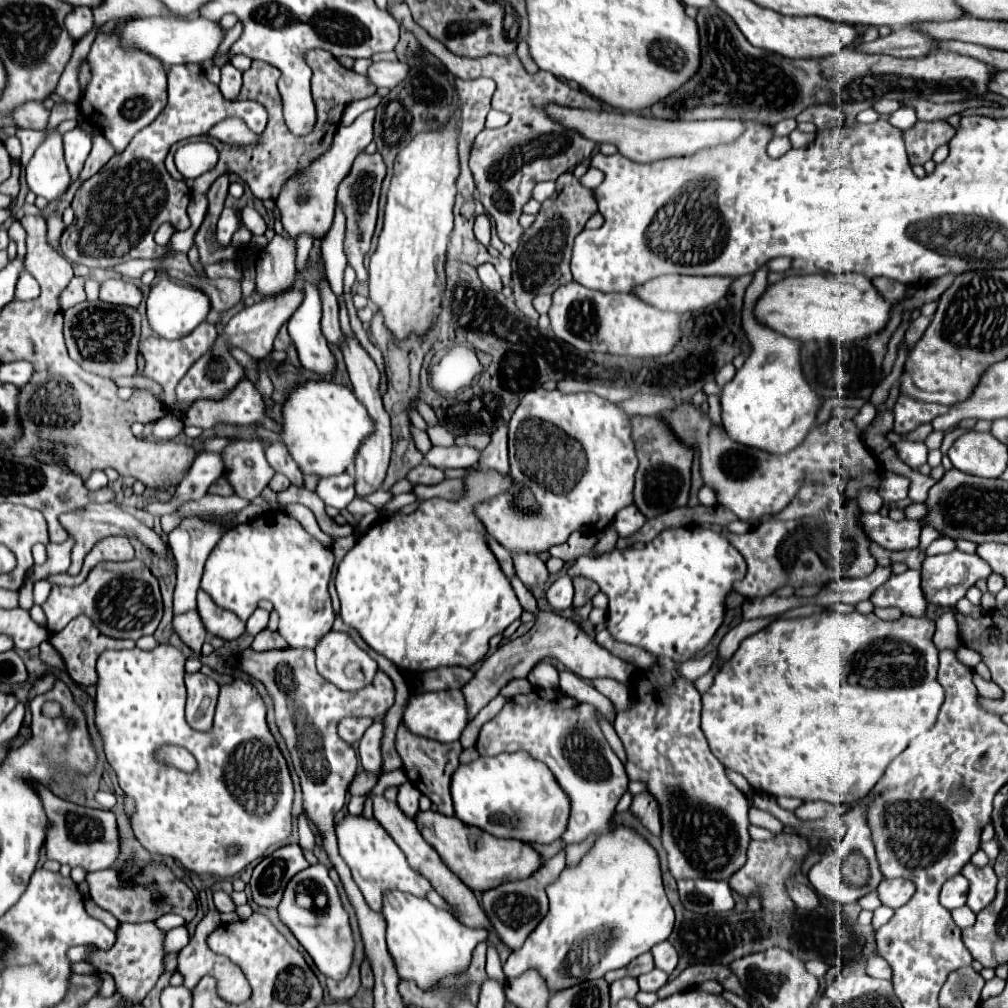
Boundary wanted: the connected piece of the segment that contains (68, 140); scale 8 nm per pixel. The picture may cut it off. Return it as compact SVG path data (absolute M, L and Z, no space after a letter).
M77 126L75 130L63 134L63 146L65 146L65 162L71 172L71 178L77 180L79 170L83 168L83 162L91 152L91 138L87 132L83 132Z

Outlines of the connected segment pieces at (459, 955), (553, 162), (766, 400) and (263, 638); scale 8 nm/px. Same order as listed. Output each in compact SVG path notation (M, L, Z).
M397 890L383 894L383 918L387 922L387 948L399 978L415 982L425 992L443 990L449 978L461 978L471 964L475 946L487 938L487 930L469 930L429 900Z
M391 4L389 10L407 30L411 30L417 40L435 56L439 58L451 74L463 80L487 76L497 82L497 90L493 94L491 106L495 110L507 112L511 116L509 124L497 130L483 130L471 150L471 172L475 176L475 186L481 204L485 206L485 212L495 220L495 228L499 238L505 244L515 244L523 236L523 226L519 224L519 216L523 214L523 206L531 200L531 192L537 182L543 180L557 180L559 174L565 174L567 170L573 170L577 164L585 162L593 150L595 142L583 138L577 130L563 126L551 114L547 114L545 106L557 104L567 108L583 108L583 110L603 110L601 102L589 96L583 90L573 90L569 84L561 82L551 72L539 70L537 74L527 74L519 62L519 58L513 54L509 58L503 56L483 56L479 60L461 58L451 54L439 40L433 40L421 26L417 26L411 18L411 12L405 4Z
M763 265L753 275L744 294L741 319L751 342L751 356L737 370L735 378L721 390L721 420L733 440L751 448L787 454L799 446L813 428L821 402L815 388L803 378L801 342L761 326L754 315L755 304L767 287L768 275L767 267Z
M263 630L255 636L251 648L255 652L267 652L267 650L285 650L287 648L287 642L277 634L277 632L269 632L269 630Z

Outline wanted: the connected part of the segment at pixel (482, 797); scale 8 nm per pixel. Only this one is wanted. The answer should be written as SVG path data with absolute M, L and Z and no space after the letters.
M523 752L477 758L471 764L461 764L451 780L451 798L455 816L461 822L477 826L497 838L515 838L529 844L549 844L561 838L569 818L569 800L551 770Z

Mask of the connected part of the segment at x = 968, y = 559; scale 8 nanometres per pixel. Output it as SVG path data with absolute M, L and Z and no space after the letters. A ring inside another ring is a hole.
M953 550L949 554L939 554L939 556L927 556L923 560L923 570L921 570L921 588L927 598L927 602L935 606L955 606L961 598L965 598L967 590L979 580L987 578L991 574L991 566L983 562L977 554L965 554L959 550Z

